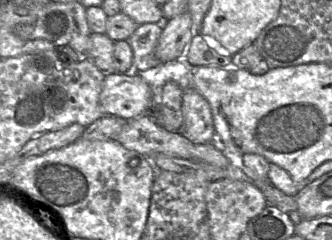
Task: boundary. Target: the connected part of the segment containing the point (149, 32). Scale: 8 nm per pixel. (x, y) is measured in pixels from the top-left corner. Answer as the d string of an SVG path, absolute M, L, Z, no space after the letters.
M141 24L127 40L133 51L132 73L151 70L162 63L155 56L155 49L162 33L162 24Z

